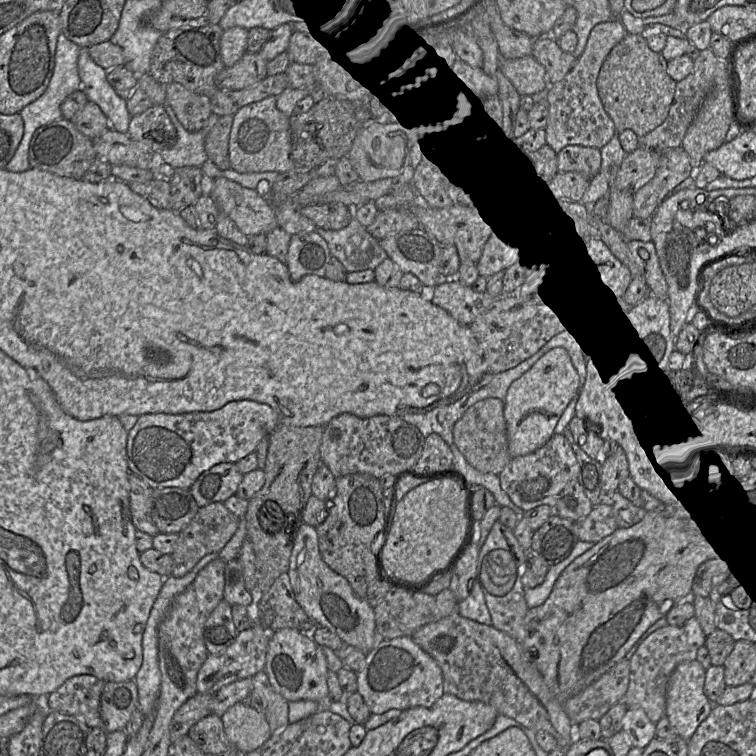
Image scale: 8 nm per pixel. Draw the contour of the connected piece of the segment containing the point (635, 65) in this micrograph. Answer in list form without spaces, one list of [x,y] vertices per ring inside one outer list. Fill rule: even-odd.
[[[627,34],[605,59],[597,86],[597,98],[614,123],[616,133],[632,130],[639,138],[660,126],[667,118],[676,82],[667,74],[667,64],[661,53],[652,51],[641,34]]]

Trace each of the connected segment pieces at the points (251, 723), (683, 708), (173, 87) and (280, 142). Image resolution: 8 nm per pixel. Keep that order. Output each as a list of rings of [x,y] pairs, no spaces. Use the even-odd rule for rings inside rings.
[[[241,702],[222,715],[222,722],[228,740],[243,753],[261,746],[272,733],[265,717],[252,706]]]
[[[697,659],[680,663],[671,673],[666,693],[666,716],[675,733],[688,741],[701,722],[710,714],[715,704],[705,695],[706,669]]]
[[[180,83],[166,85],[166,103],[172,107],[176,117],[190,132],[200,130],[212,113],[210,97],[187,89]]]
[[[277,97],[241,107],[235,114],[229,140],[229,160],[231,168],[239,173],[275,171],[287,172],[296,167],[291,158],[292,132],[291,116],[277,108]]]

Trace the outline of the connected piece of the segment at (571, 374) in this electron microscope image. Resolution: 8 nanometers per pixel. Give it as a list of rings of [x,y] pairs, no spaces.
[[[557,347],[515,380],[504,399],[504,417],[511,457],[530,454],[547,443],[570,401],[580,392],[581,377],[570,349]]]

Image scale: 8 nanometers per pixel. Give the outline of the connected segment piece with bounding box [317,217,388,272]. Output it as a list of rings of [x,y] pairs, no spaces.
[[[355,217],[343,229],[317,228],[317,232],[327,242],[332,257],[337,258],[347,272],[374,270],[388,258],[380,241]]]

